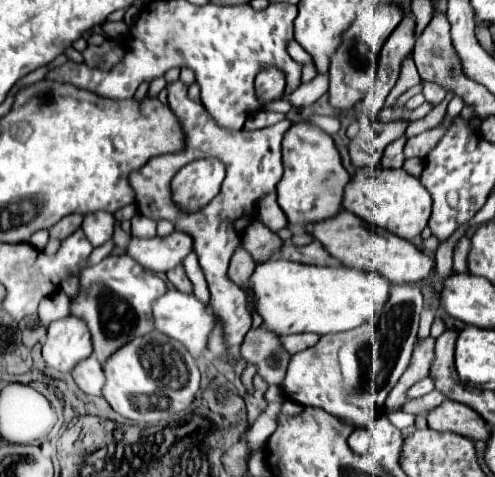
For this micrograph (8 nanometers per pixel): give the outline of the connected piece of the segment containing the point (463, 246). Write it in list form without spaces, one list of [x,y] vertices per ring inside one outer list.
[[[469,237],[459,239],[459,243],[457,243],[457,247],[455,247],[455,253],[453,253],[453,271],[455,271],[455,273],[469,273],[469,271],[467,271],[469,251],[471,251],[471,241],[469,241]]]

